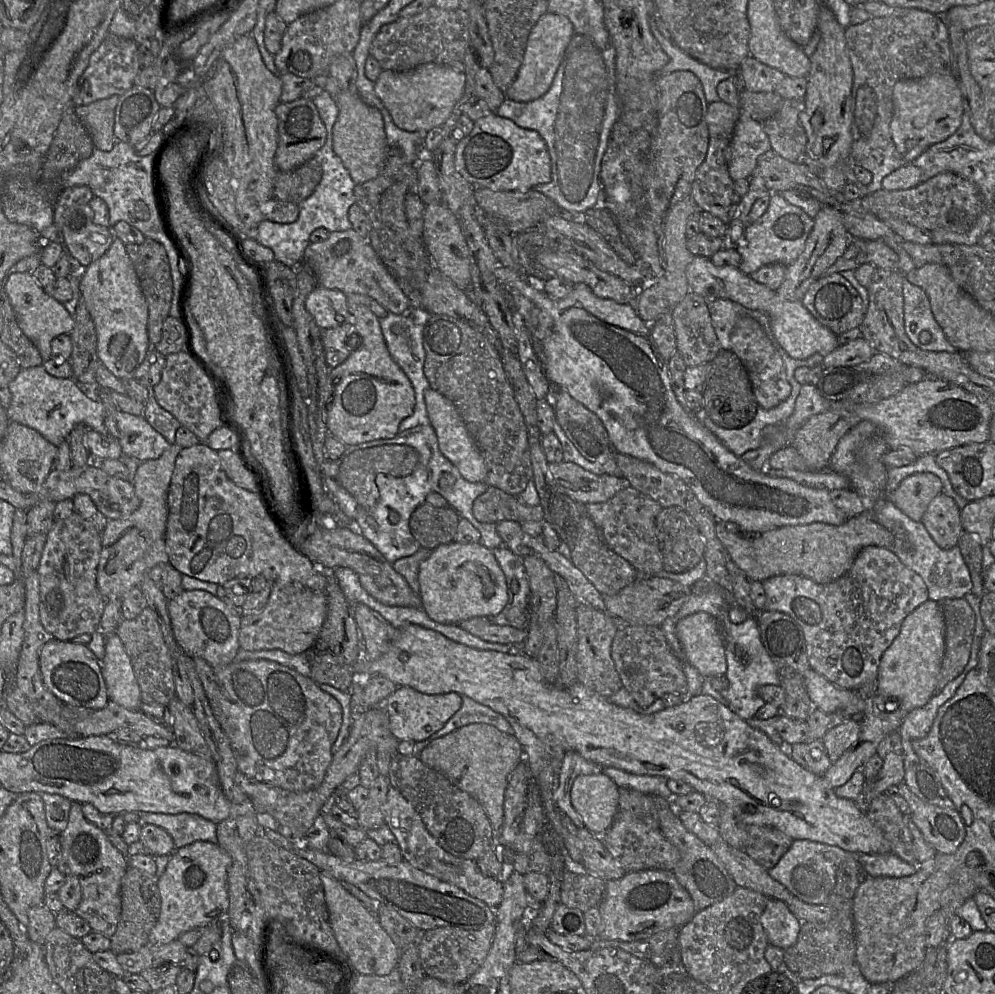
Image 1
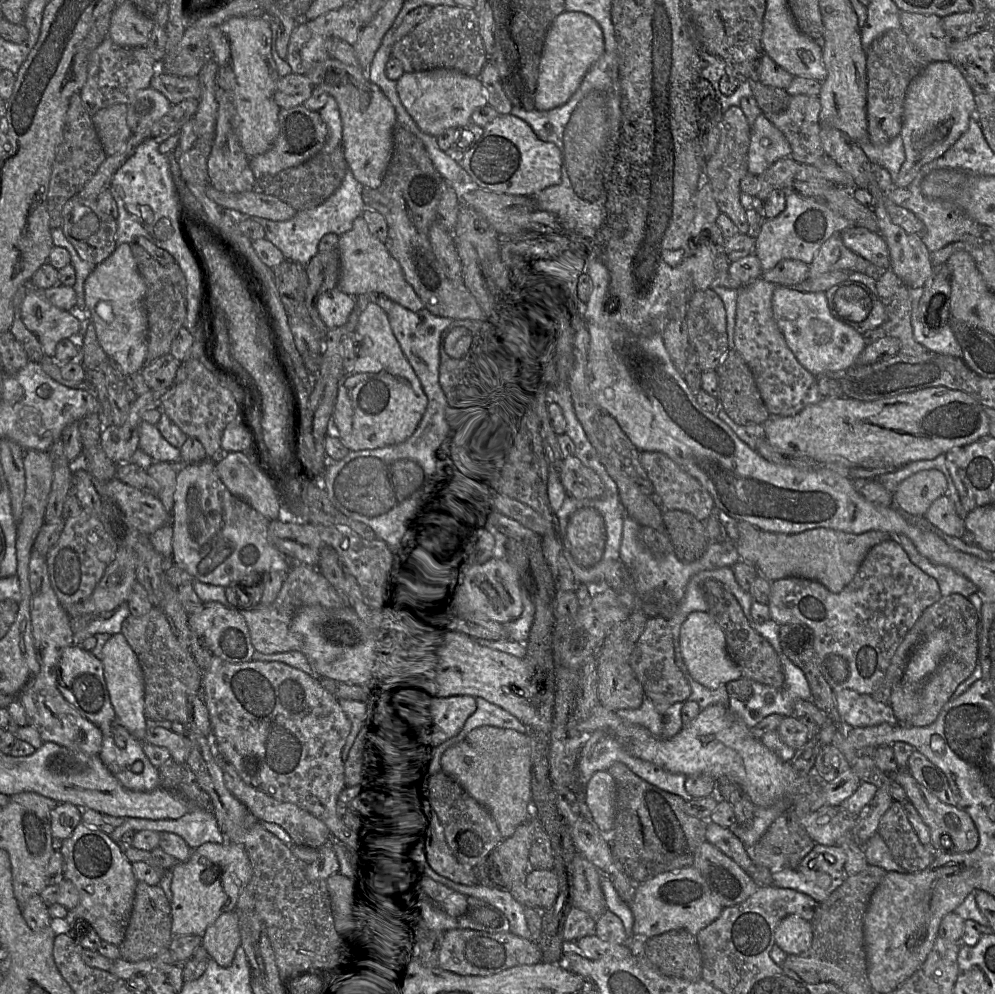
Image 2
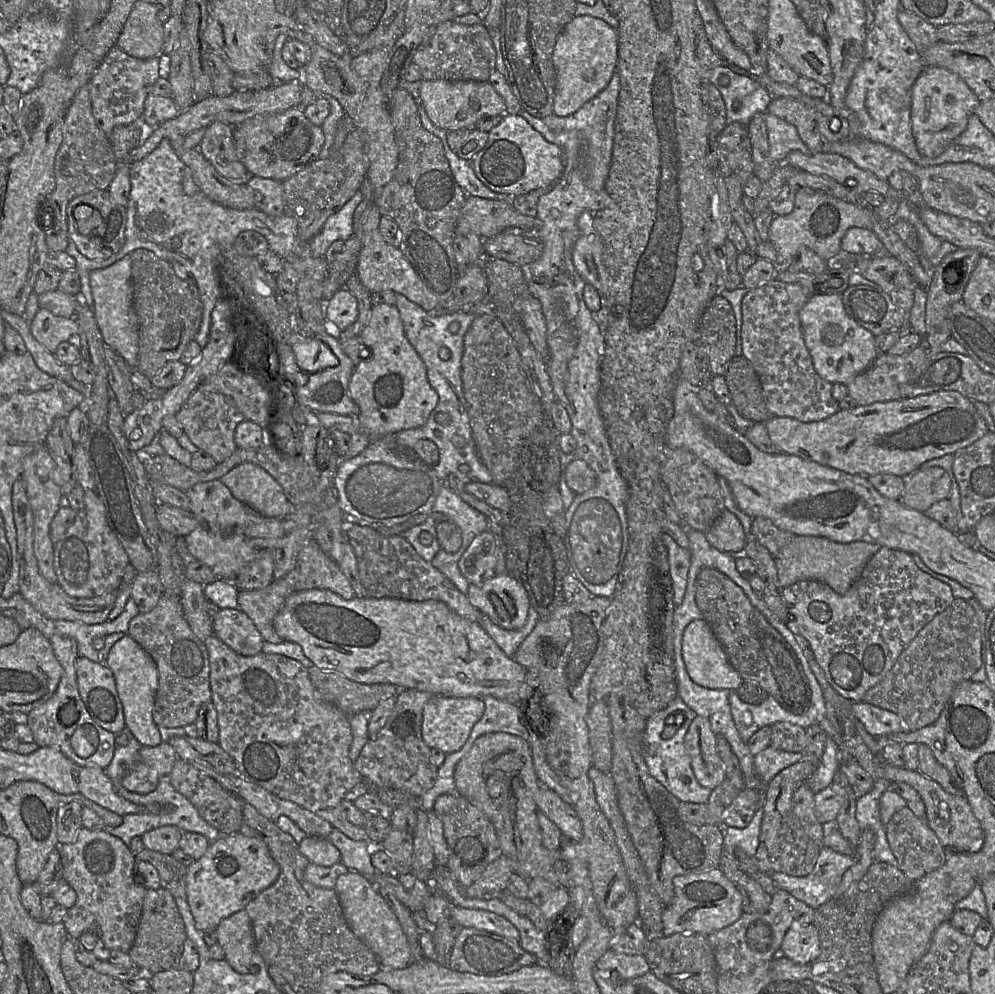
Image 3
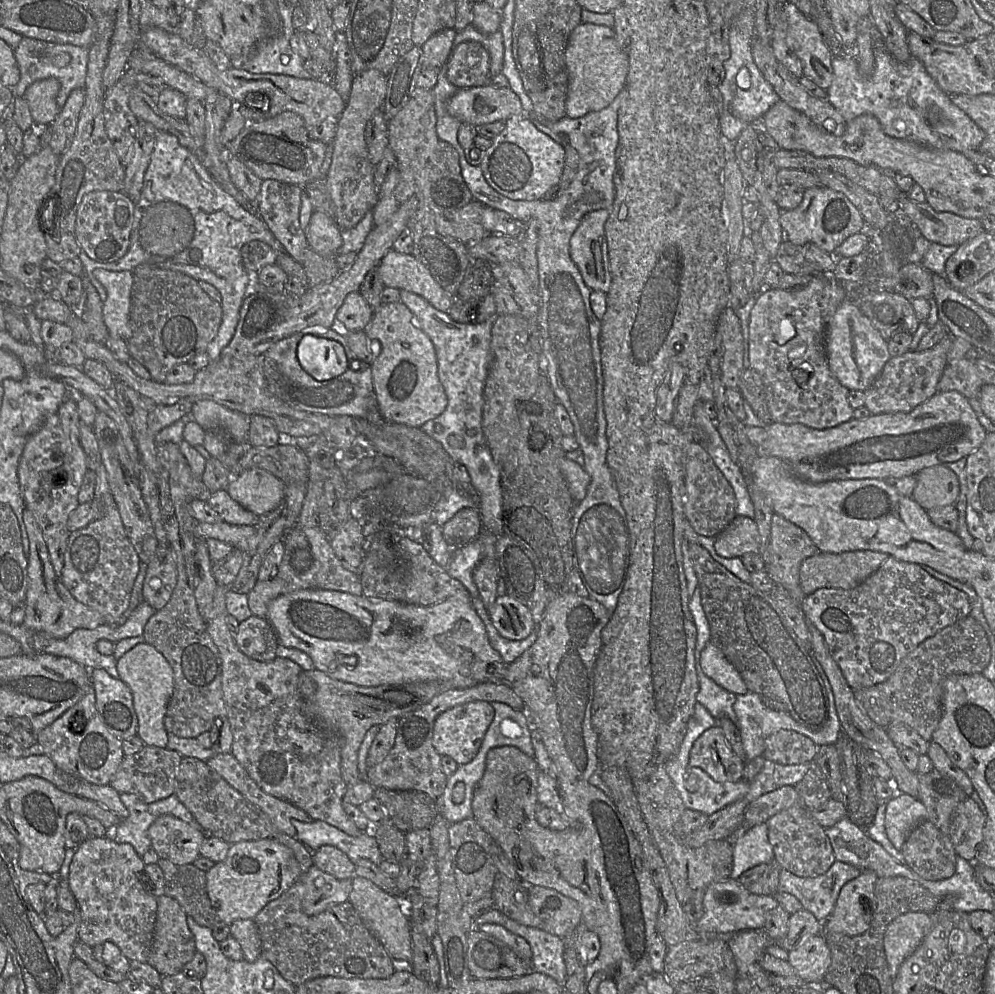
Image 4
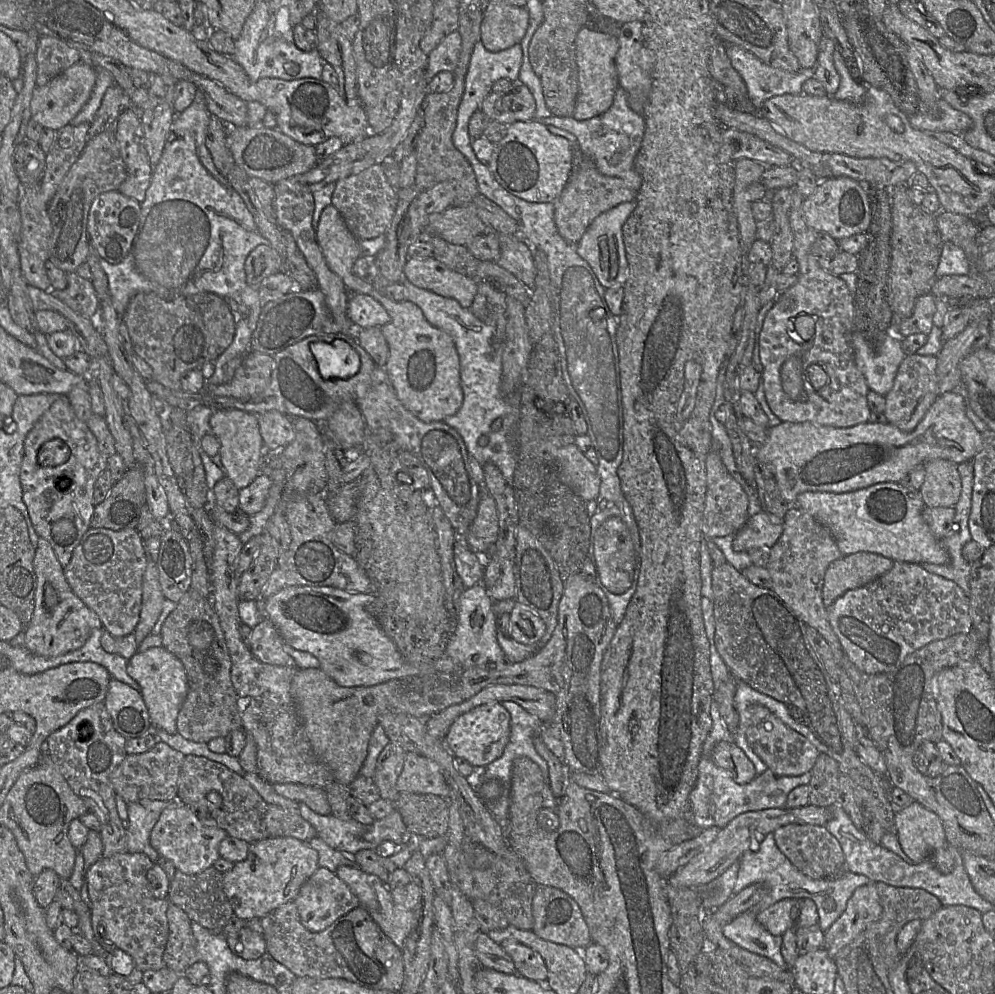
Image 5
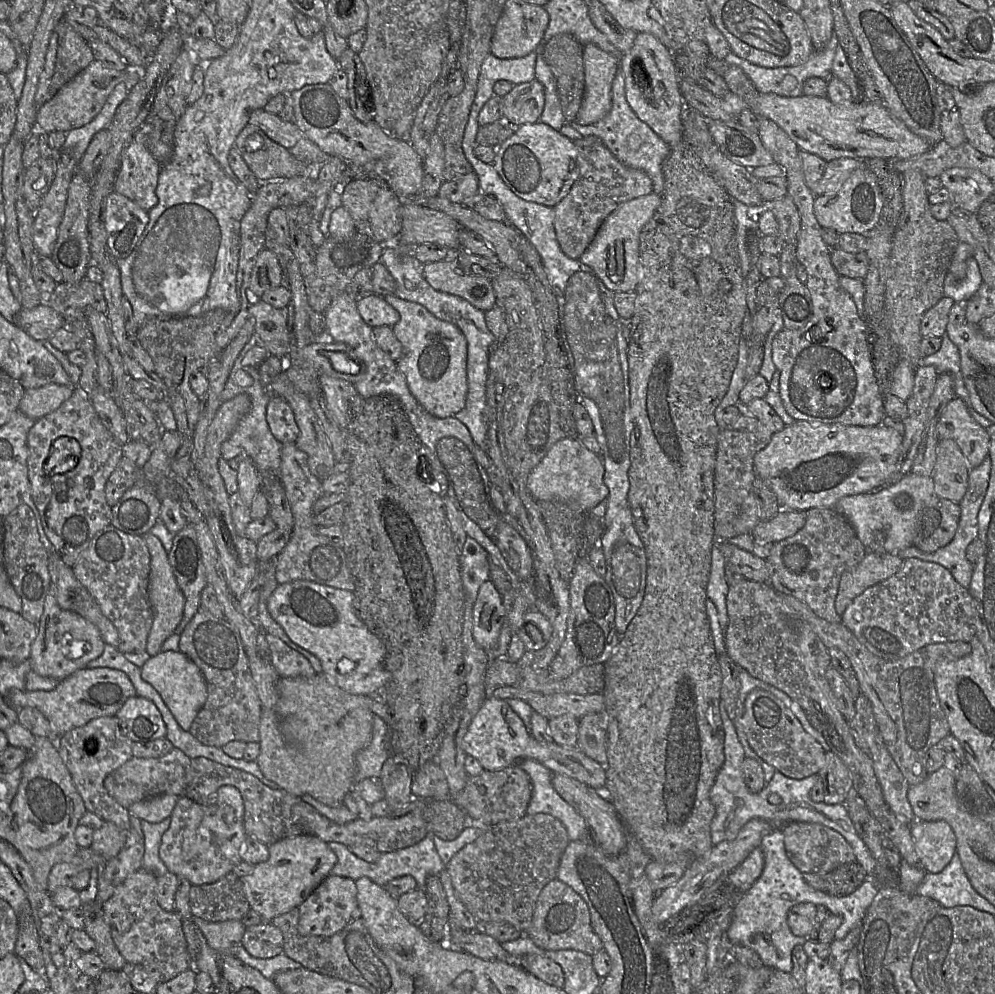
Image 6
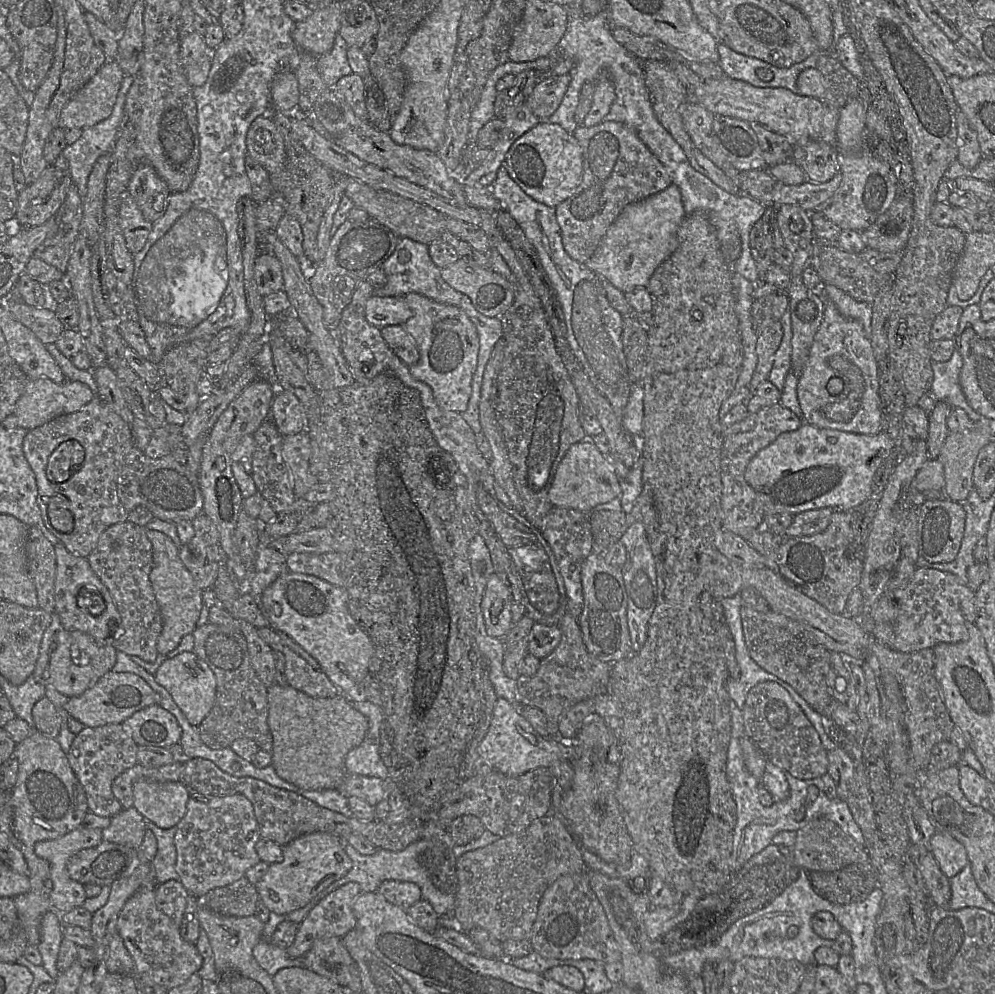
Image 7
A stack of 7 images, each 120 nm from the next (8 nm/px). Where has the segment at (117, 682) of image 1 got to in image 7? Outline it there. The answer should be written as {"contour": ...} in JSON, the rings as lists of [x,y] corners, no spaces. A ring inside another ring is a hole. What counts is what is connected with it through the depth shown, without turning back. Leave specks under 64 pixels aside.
{"contour":[[[182,652],[165,659],[154,674],[155,681],[172,697],[190,725],[199,726],[215,704],[216,677],[194,652]]]}

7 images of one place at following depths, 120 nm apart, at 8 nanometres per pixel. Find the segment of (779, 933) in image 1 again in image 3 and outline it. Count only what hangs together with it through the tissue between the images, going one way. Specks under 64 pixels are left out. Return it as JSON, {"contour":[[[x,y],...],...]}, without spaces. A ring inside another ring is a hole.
{"contour":[[[813,924],[793,925],[781,943],[786,958],[798,964],[808,964],[820,955],[820,940]]]}

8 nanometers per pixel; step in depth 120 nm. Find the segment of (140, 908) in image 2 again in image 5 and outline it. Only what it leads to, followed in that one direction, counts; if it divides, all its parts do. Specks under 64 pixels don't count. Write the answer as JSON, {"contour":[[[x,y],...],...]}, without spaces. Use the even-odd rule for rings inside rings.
{"contour":[[[169,903],[166,915],[169,933],[163,960],[166,968],[183,975],[187,968],[199,960],[191,920],[173,903]]]}

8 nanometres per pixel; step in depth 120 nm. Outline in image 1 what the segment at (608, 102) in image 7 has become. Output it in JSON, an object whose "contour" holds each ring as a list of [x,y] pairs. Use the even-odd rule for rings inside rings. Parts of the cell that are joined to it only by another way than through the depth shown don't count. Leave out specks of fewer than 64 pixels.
{"contour":[[[553,13],[542,15],[530,32],[522,64],[514,82],[505,92],[506,97],[517,102],[530,102],[546,94],[573,35],[574,27],[567,17]]]}

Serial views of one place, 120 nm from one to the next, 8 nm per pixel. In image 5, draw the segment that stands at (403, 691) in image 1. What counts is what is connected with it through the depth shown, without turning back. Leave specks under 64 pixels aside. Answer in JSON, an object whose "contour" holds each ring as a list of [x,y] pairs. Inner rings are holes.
{"contour":[[[489,702],[477,706],[460,715],[447,731],[444,742],[455,757],[460,757],[469,762],[473,767],[485,767],[499,758],[510,738],[510,714],[500,702]]]}

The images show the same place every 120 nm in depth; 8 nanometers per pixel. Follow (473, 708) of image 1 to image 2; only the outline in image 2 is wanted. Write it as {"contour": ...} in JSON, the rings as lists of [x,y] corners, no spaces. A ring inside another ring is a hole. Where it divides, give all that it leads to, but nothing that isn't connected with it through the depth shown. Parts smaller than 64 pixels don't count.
{"contour":[[[474,697],[477,703],[476,711],[466,720],[462,730],[448,741],[432,747],[434,758],[428,766],[423,767],[422,773],[439,772],[439,762],[441,757],[448,750],[457,746],[473,729],[481,726],[494,726],[498,728],[511,729],[519,733],[529,733],[528,728],[515,716],[503,708],[488,702],[482,697]]]}

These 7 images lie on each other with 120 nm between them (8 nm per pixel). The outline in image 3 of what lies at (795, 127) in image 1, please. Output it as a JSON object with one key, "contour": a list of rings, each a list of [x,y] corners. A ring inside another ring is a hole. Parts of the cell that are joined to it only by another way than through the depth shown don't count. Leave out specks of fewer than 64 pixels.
{"contour":[[[774,97],[766,114],[772,114],[794,125],[810,154],[822,152],[823,138],[819,132],[815,114],[801,101],[791,97]]]}

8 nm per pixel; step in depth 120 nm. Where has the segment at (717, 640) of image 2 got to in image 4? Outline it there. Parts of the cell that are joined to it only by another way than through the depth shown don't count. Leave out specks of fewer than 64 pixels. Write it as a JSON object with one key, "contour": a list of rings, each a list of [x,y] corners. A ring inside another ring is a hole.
{"contour":[[[711,641],[700,653],[698,664],[706,676],[725,690],[736,695],[749,691],[739,672]]]}

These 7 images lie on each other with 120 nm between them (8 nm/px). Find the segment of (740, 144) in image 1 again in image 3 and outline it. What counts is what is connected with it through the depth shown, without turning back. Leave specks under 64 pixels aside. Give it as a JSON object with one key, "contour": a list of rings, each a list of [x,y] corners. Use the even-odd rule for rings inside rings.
{"contour":[[[766,113],[765,125],[769,143],[769,157],[776,166],[783,164],[787,155],[795,150],[811,155],[794,125]]]}

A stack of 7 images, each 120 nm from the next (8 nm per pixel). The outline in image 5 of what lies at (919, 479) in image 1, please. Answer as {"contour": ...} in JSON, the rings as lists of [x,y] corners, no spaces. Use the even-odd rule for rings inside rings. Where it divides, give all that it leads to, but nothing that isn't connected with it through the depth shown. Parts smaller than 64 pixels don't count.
{"contour":[[[946,459],[925,463],[925,478],[919,489],[925,507],[955,507],[961,491],[957,463]]]}

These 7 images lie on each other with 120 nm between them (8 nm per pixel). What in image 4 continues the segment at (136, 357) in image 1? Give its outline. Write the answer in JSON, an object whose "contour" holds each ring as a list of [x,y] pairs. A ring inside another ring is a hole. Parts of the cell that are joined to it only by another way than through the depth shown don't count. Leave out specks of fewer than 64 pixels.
{"contour":[[[95,269],[92,274],[106,290],[106,300],[103,302],[103,319],[109,337],[128,341],[132,334],[130,326],[132,272]]]}

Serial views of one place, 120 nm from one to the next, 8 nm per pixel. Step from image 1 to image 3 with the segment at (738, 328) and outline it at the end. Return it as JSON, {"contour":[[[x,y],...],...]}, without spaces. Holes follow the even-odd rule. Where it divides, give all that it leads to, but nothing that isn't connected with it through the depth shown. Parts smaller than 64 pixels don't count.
{"contour":[[[773,279],[764,285],[750,289],[743,297],[741,343],[742,356],[753,366],[761,383],[767,408],[777,417],[791,417],[801,422],[816,422],[835,414],[839,402],[832,396],[833,384],[818,375],[811,355],[805,345],[799,313],[812,296],[798,284]]]}

